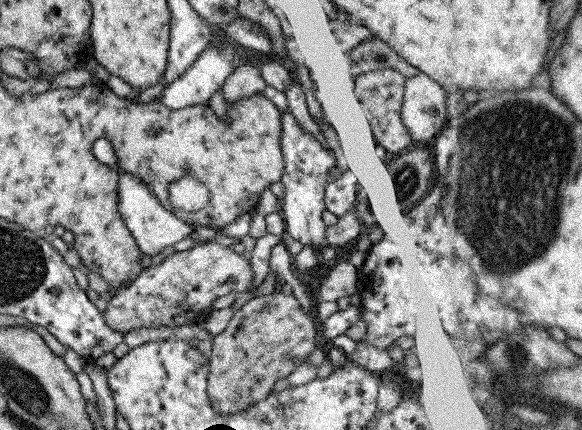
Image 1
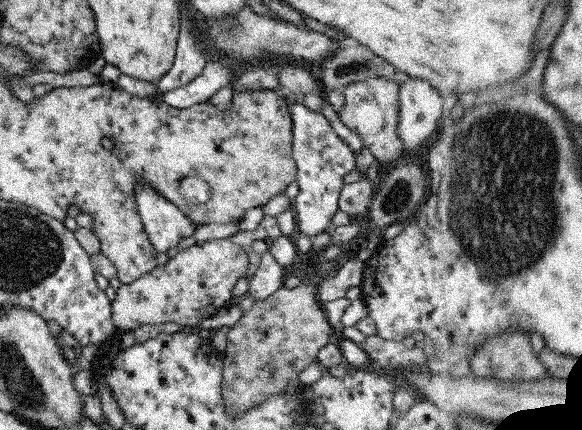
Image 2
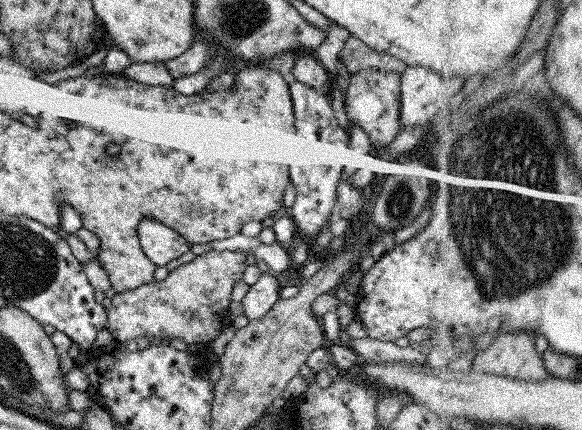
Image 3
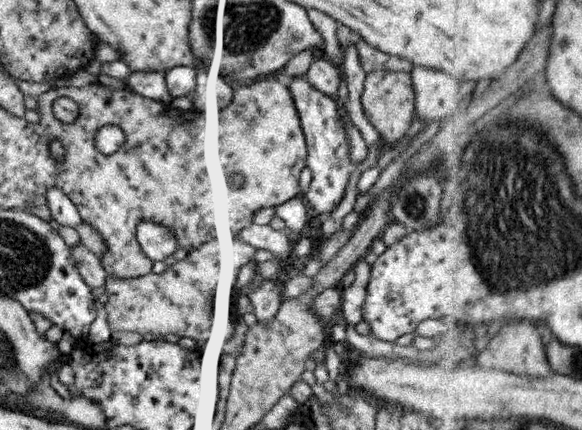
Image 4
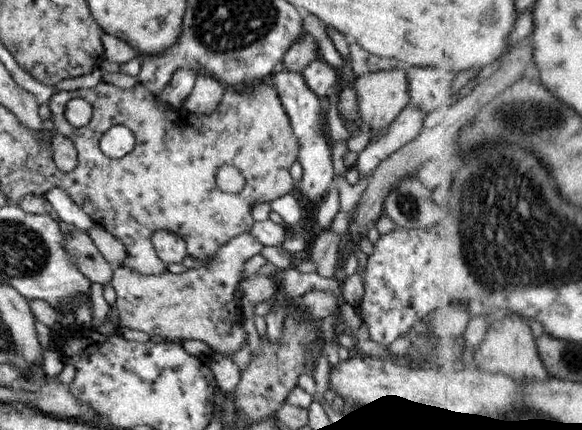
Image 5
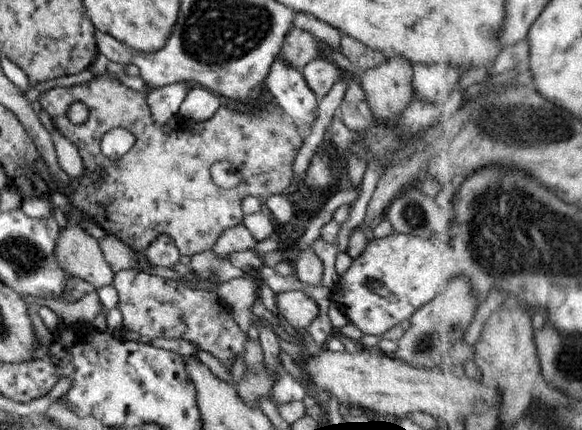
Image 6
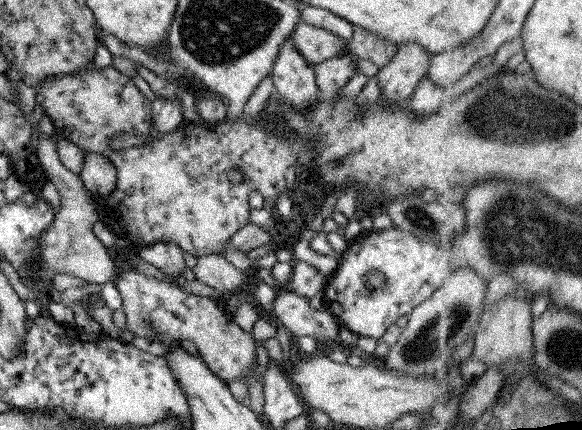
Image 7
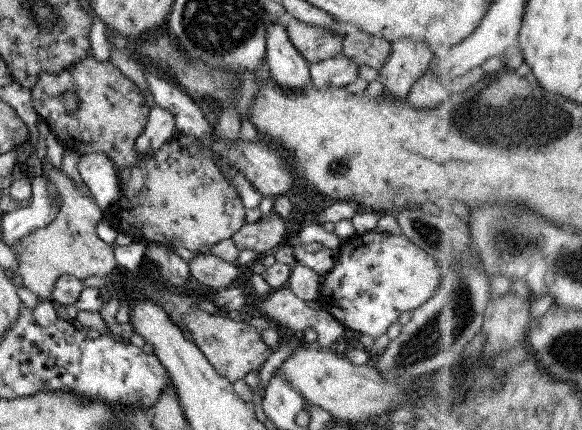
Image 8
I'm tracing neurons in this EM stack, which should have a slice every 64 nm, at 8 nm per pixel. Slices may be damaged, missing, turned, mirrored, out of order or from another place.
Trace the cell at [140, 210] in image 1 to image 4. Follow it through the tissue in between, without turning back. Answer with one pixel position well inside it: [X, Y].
[155, 241]

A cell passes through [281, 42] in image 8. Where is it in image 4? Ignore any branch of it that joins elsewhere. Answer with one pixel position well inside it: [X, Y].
[329, 158]

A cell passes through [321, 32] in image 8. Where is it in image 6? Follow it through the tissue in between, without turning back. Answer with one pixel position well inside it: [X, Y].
[299, 48]

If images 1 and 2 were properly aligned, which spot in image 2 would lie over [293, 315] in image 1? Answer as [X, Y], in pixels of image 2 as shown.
[303, 308]

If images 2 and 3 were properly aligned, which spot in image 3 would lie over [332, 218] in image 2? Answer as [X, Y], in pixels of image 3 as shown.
[330, 227]

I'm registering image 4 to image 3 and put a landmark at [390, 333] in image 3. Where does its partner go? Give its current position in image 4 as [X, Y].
[396, 331]

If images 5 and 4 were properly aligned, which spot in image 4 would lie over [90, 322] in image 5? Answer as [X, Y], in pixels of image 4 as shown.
[84, 326]

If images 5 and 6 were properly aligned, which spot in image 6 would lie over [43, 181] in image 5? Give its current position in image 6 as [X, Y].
[47, 185]

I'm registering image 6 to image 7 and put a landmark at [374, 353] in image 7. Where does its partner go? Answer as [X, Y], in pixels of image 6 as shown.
[374, 346]

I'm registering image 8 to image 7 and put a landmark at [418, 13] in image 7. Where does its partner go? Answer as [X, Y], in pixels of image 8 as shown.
[412, 17]

